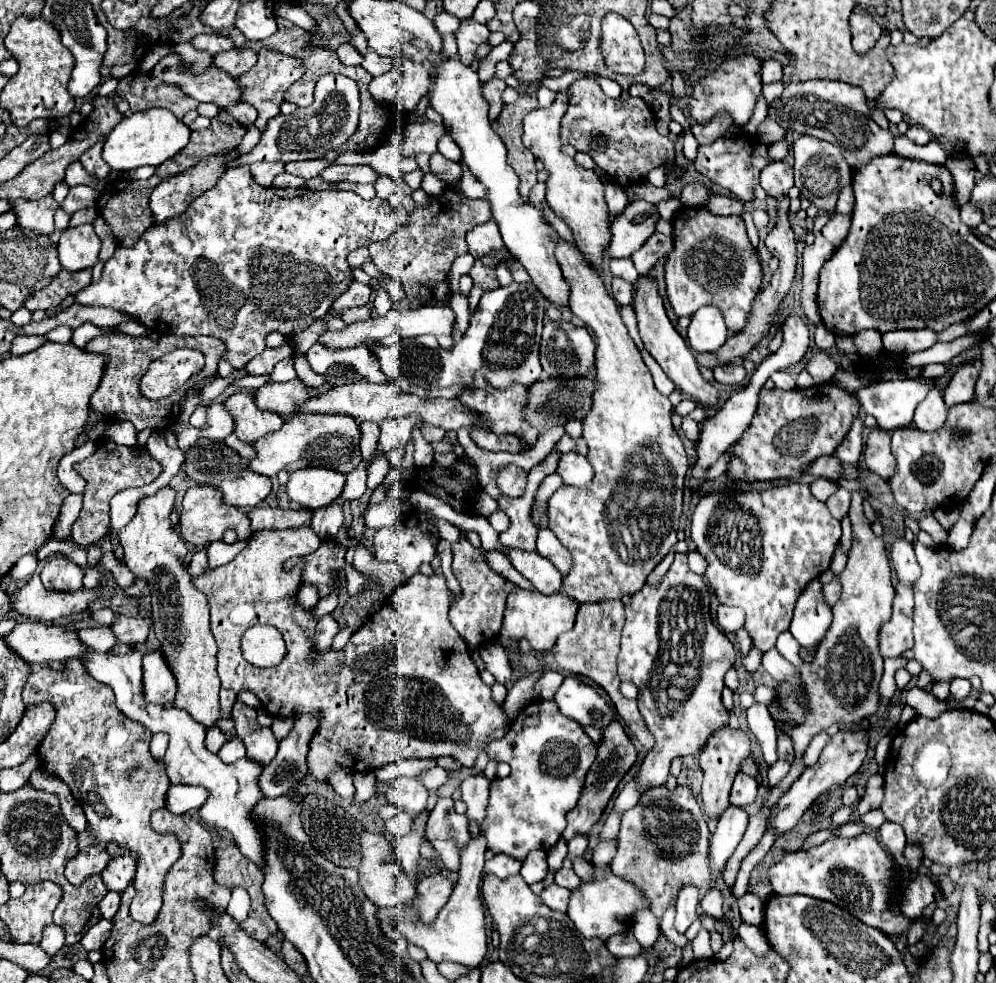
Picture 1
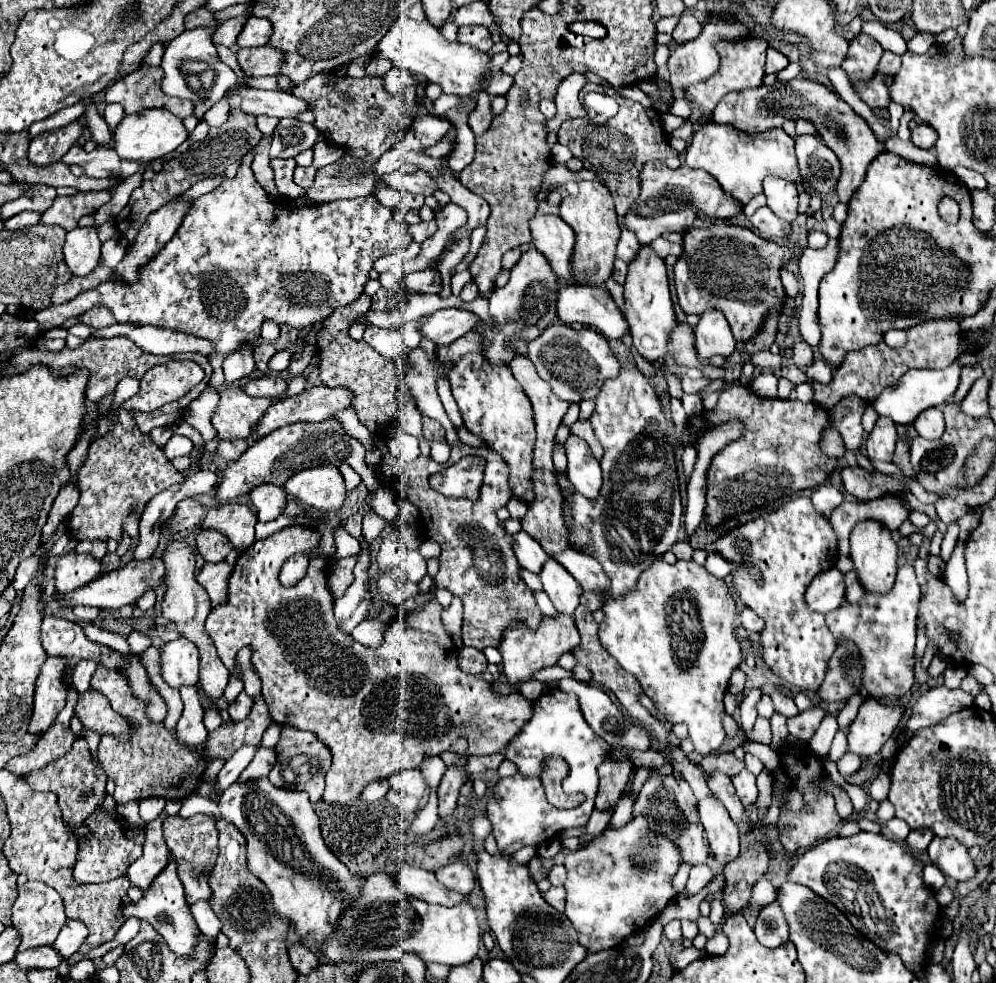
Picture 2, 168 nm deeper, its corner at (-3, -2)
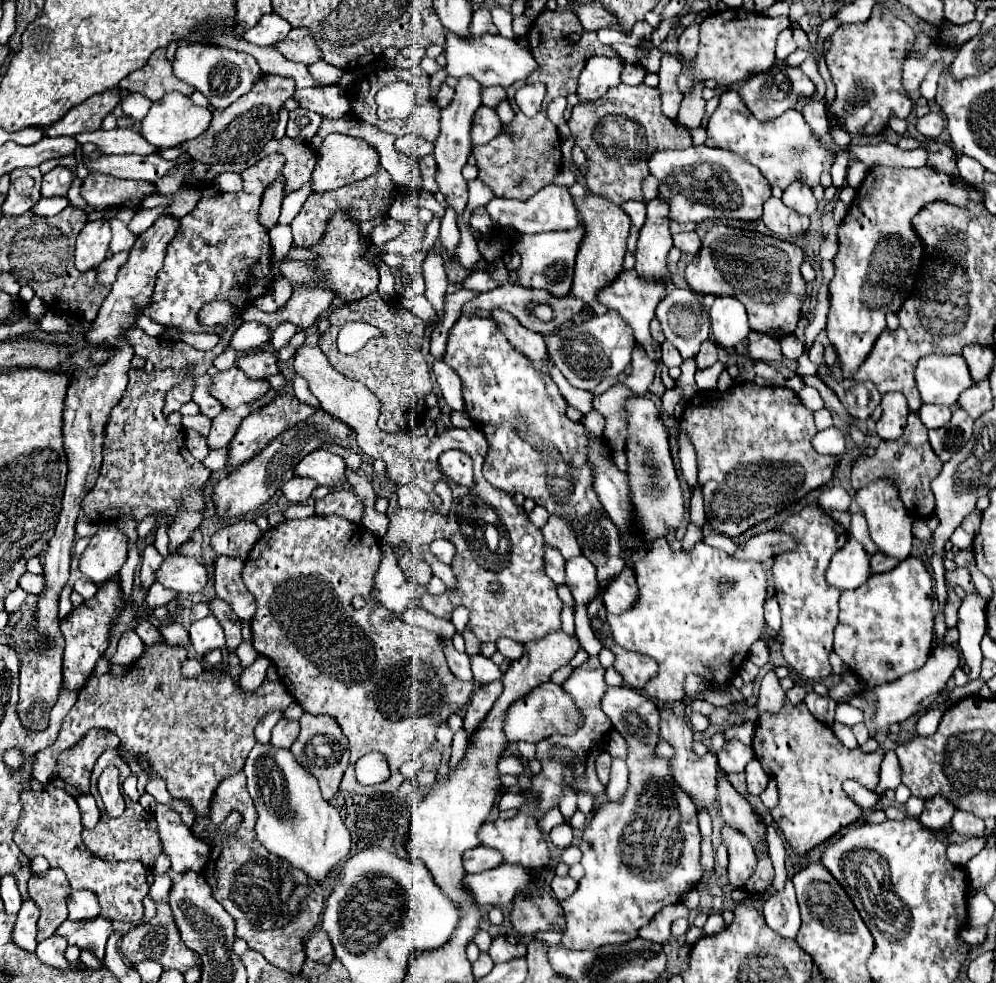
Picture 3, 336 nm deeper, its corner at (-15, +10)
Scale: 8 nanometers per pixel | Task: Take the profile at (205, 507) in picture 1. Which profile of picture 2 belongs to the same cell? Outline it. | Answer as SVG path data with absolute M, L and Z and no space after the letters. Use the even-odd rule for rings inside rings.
M201 529L197 535L197 551L205 561L223 561L231 551L233 545L227 541L227 537L215 529Z

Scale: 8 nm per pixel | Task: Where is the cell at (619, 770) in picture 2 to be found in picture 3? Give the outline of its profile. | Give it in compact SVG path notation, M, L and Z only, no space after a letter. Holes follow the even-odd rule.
M607 751L599 753L599 757L595 759L595 769L597 769L597 777L603 785L609 783L609 767L611 767L611 755Z

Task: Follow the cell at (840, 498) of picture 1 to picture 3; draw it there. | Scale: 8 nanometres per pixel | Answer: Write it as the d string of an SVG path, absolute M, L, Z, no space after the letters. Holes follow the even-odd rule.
M855 513L853 519L851 519L851 529L849 533L865 547L865 551L869 555L875 555L877 553L877 545L871 541L871 535L867 533L867 523L865 523L865 517L861 513Z

